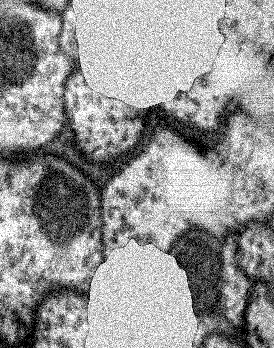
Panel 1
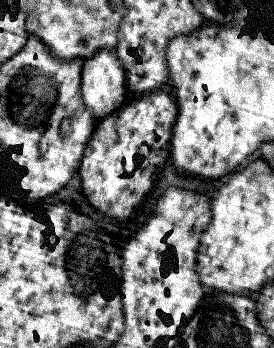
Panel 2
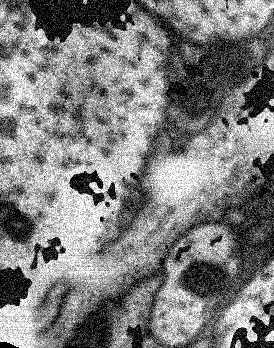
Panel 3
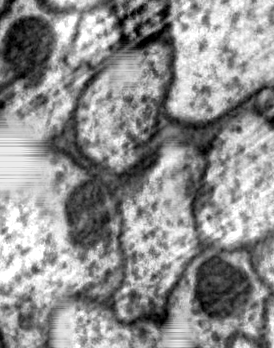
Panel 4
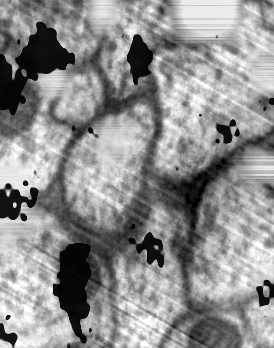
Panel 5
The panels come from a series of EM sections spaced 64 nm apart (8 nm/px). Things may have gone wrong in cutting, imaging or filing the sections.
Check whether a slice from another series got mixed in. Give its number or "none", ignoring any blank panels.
3

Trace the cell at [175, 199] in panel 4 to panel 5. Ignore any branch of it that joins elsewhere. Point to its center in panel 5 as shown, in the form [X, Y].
[149, 276]

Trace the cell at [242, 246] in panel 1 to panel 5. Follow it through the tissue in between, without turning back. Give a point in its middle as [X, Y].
[271, 323]

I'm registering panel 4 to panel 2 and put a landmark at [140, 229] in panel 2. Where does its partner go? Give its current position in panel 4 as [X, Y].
[137, 172]

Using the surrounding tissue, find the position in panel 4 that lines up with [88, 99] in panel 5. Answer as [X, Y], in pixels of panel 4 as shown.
[103, 46]

